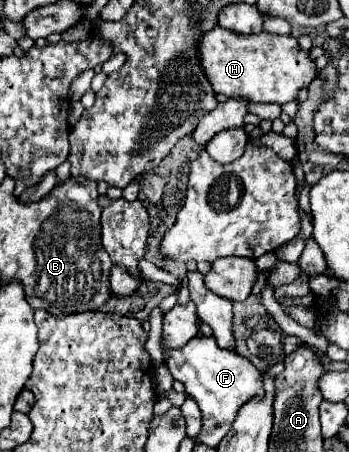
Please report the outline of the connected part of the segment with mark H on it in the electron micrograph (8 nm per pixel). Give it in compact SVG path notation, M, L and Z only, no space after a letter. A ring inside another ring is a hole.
M215 27L199 41L199 55L217 95L245 99L247 103L285 105L297 101L297 93L303 87L309 87L309 83L319 75L315 59L309 51L303 51L299 41L291 35L261 31L259 35L239 37Z

